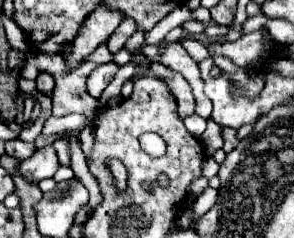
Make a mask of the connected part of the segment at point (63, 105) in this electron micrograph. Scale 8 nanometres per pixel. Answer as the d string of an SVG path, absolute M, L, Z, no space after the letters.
M102 42L86 60L80 62L78 68L70 68L68 62L60 56L60 54L54 54L54 58L46 58L46 56L52 56L47 54L37 54L37 52L29 51L27 53L27 63L32 64L38 68L38 70L46 70L54 76L54 92L52 92L52 102L54 102L54 116L64 116L64 114L72 114L72 112L78 112L78 114L84 114L84 116L94 116L100 108L98 100L94 100L88 92L86 92L86 78L90 76L90 72L94 68L98 68L100 64L106 64L112 60L112 54L108 50L108 42Z

